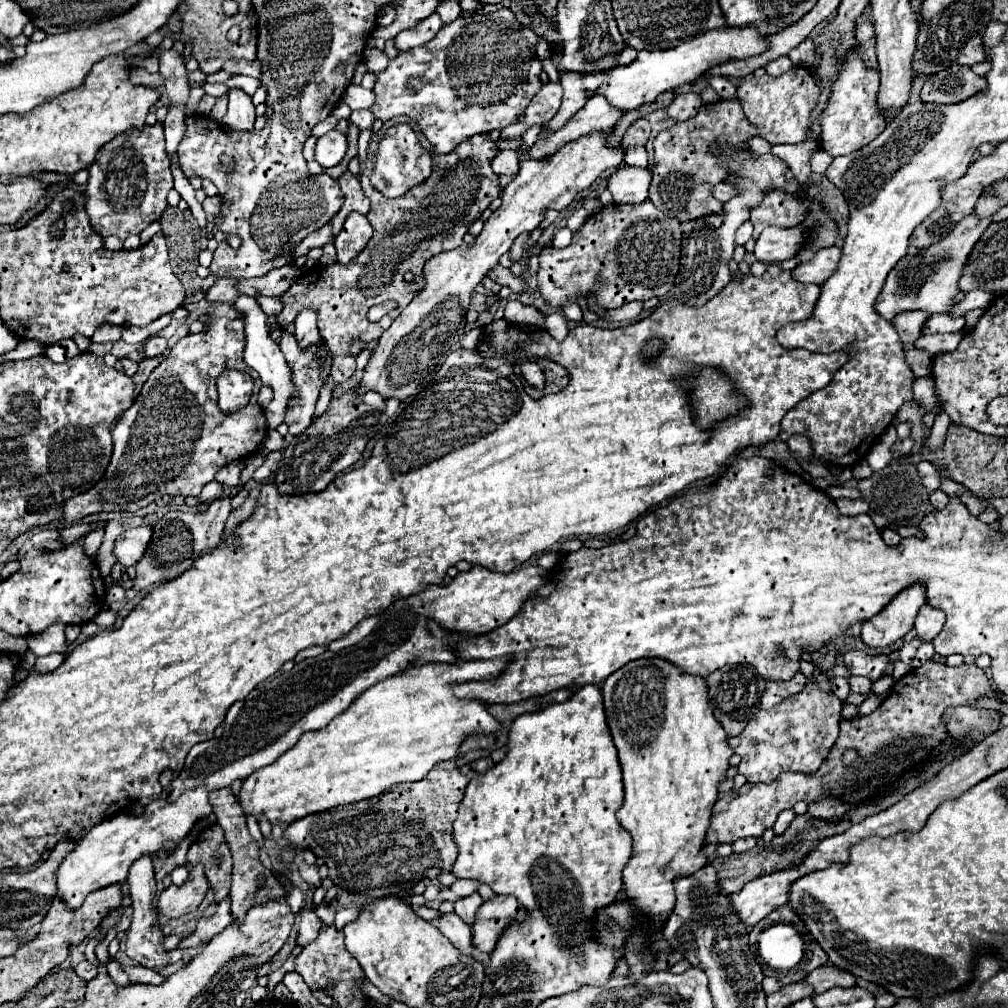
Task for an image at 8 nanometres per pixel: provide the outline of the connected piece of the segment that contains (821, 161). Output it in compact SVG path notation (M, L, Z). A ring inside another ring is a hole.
M823 149L815 151L813 157L811 157L811 169L813 169L813 173L823 175L825 169L831 165L831 161L833 161L833 157L827 151L823 151Z

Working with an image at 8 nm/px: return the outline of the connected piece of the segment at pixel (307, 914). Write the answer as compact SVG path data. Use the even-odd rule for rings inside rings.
M313 909L301 913L301 921L299 921L299 929L297 929L297 945L299 947L309 945L317 937L319 927L321 927L319 923L321 923L321 919L315 915Z

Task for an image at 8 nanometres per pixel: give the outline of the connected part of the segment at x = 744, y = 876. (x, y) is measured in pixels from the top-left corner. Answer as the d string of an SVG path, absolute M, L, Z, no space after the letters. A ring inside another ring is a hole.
M797 815L795 821L791 823L791 829L785 835L775 837L767 847L753 847L747 853L731 853L729 857L717 857L715 861L711 861L711 865L717 869L719 875L719 885L723 893L737 893L741 891L741 887L761 875L769 875L773 871L779 869L789 869L795 867L797 863L805 861L805 855L809 855L809 851L813 851L813 845L817 845L821 841L821 829L823 827L833 827L833 825L825 825L823 821L811 819L809 815Z

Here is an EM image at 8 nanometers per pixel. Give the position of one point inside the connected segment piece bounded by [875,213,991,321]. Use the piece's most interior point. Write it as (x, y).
(927, 281)

